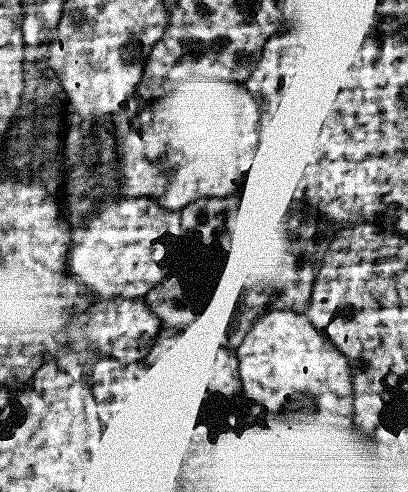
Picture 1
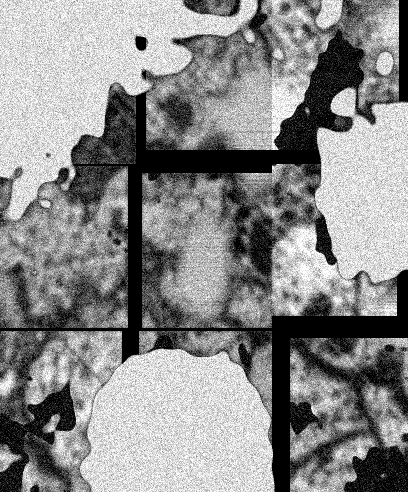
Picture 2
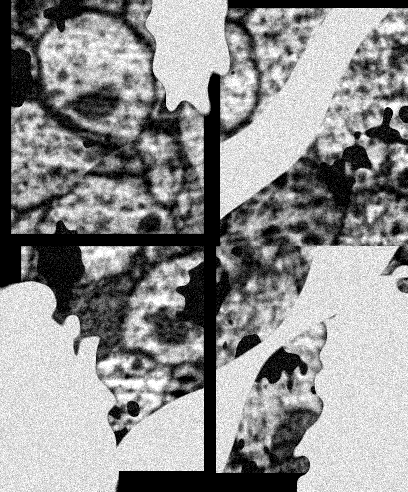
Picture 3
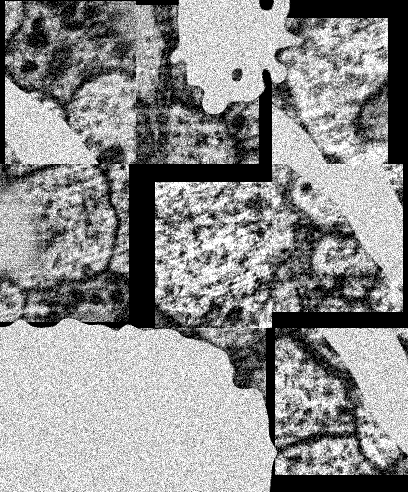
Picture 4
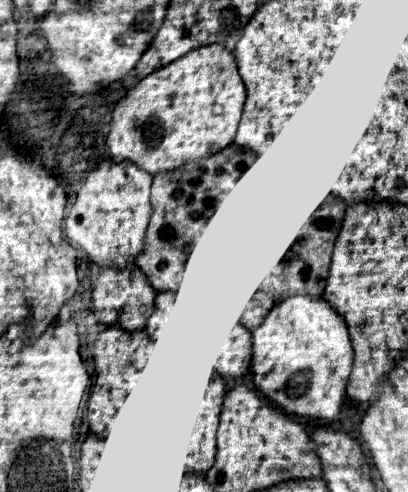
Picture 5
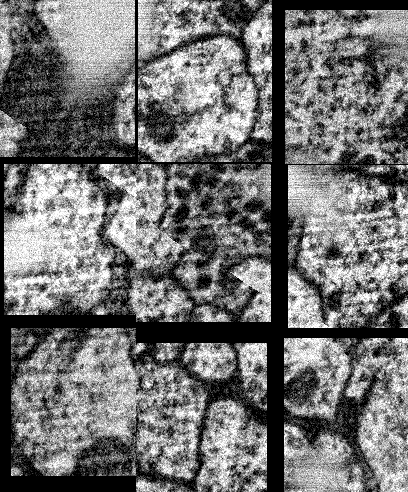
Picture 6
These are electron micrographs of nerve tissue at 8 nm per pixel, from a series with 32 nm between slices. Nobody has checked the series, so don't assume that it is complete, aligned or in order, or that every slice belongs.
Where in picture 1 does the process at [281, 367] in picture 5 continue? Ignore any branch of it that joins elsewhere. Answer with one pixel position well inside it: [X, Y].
[287, 369]

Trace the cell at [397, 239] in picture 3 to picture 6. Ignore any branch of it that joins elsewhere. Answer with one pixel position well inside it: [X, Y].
[367, 241]

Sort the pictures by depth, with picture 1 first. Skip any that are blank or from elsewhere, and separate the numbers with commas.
1, 2, 3, 6, 4, 5

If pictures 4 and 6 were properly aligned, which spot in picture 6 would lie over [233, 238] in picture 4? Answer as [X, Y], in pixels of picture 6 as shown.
[353, 92]

